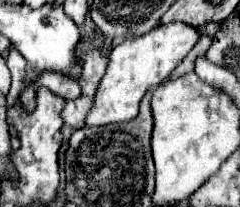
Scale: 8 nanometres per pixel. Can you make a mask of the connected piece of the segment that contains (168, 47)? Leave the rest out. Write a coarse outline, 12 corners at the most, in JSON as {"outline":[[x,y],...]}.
{"outline":[[183,22],[109,52],[85,126],[133,120],[197,44]]}

